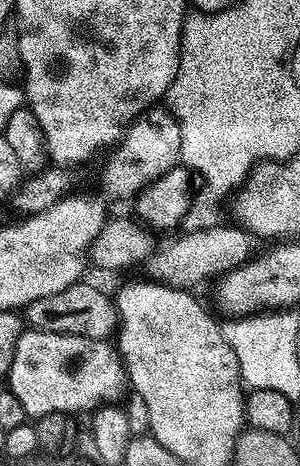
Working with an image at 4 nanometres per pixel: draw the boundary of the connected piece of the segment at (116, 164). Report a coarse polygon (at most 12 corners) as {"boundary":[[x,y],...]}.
{"boundary":[[165,107],[127,126],[102,164],[105,195],[137,197],[179,167]]}

